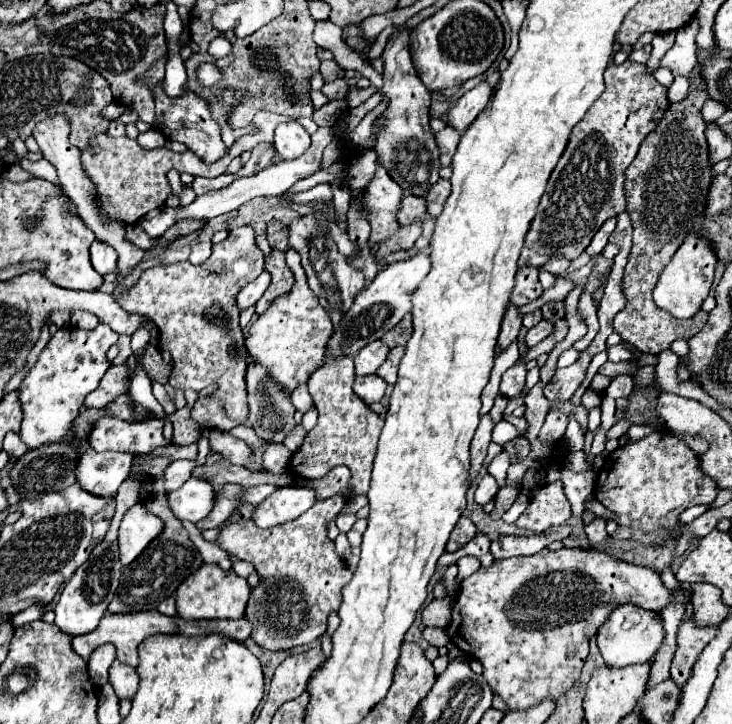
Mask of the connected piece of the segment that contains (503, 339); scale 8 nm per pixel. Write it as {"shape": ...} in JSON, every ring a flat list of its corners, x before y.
{"shape":[[514,305,508,307,506,311,506,317,502,321,502,331,498,335,498,347,504,351,512,341,516,341,518,333,520,333,520,327,522,327,522,317,520,317,520,311,514,309]]}

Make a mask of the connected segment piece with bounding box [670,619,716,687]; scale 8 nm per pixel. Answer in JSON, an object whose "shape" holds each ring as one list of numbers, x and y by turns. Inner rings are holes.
{"shape":[[692,619,682,623,678,627,678,649,672,661,670,675,676,685,684,685,686,677,690,677,690,669,694,667,694,661,698,659,700,649,708,645,708,641,714,637,716,627,694,627]]}

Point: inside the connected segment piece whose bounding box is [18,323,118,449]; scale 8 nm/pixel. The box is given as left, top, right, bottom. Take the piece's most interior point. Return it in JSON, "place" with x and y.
{"place":[71,365]}

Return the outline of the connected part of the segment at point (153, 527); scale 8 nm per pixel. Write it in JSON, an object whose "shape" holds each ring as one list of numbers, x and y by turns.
{"shape":[[136,503,134,507,130,507,122,519,118,535,120,563,124,567,130,565,162,533,162,529,162,519,152,515,144,503]]}

